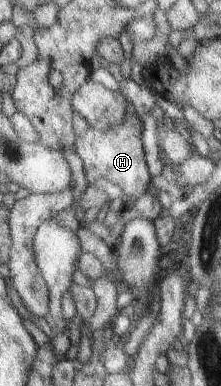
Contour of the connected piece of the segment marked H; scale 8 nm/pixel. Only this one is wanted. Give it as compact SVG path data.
M127 113L121 126L100 130L88 125L83 137L77 137L74 149L83 161L83 171L88 182L107 179L117 185L127 202L135 201L147 191L152 173L144 148L144 123L138 116Z

